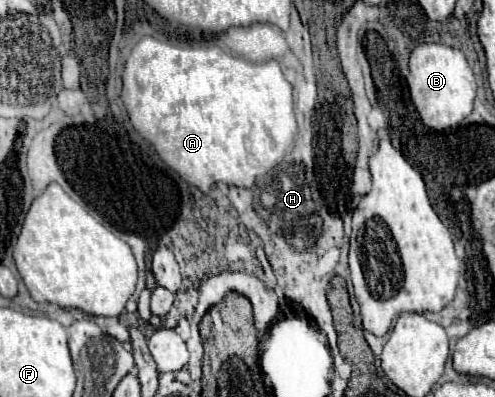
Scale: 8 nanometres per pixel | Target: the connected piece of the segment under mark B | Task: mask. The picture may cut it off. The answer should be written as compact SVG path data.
M425 43L415 47L409 59L407 83L411 91L411 101L417 107L421 121L435 131L443 131L461 123L473 109L477 89L475 75L459 49L441 43Z

